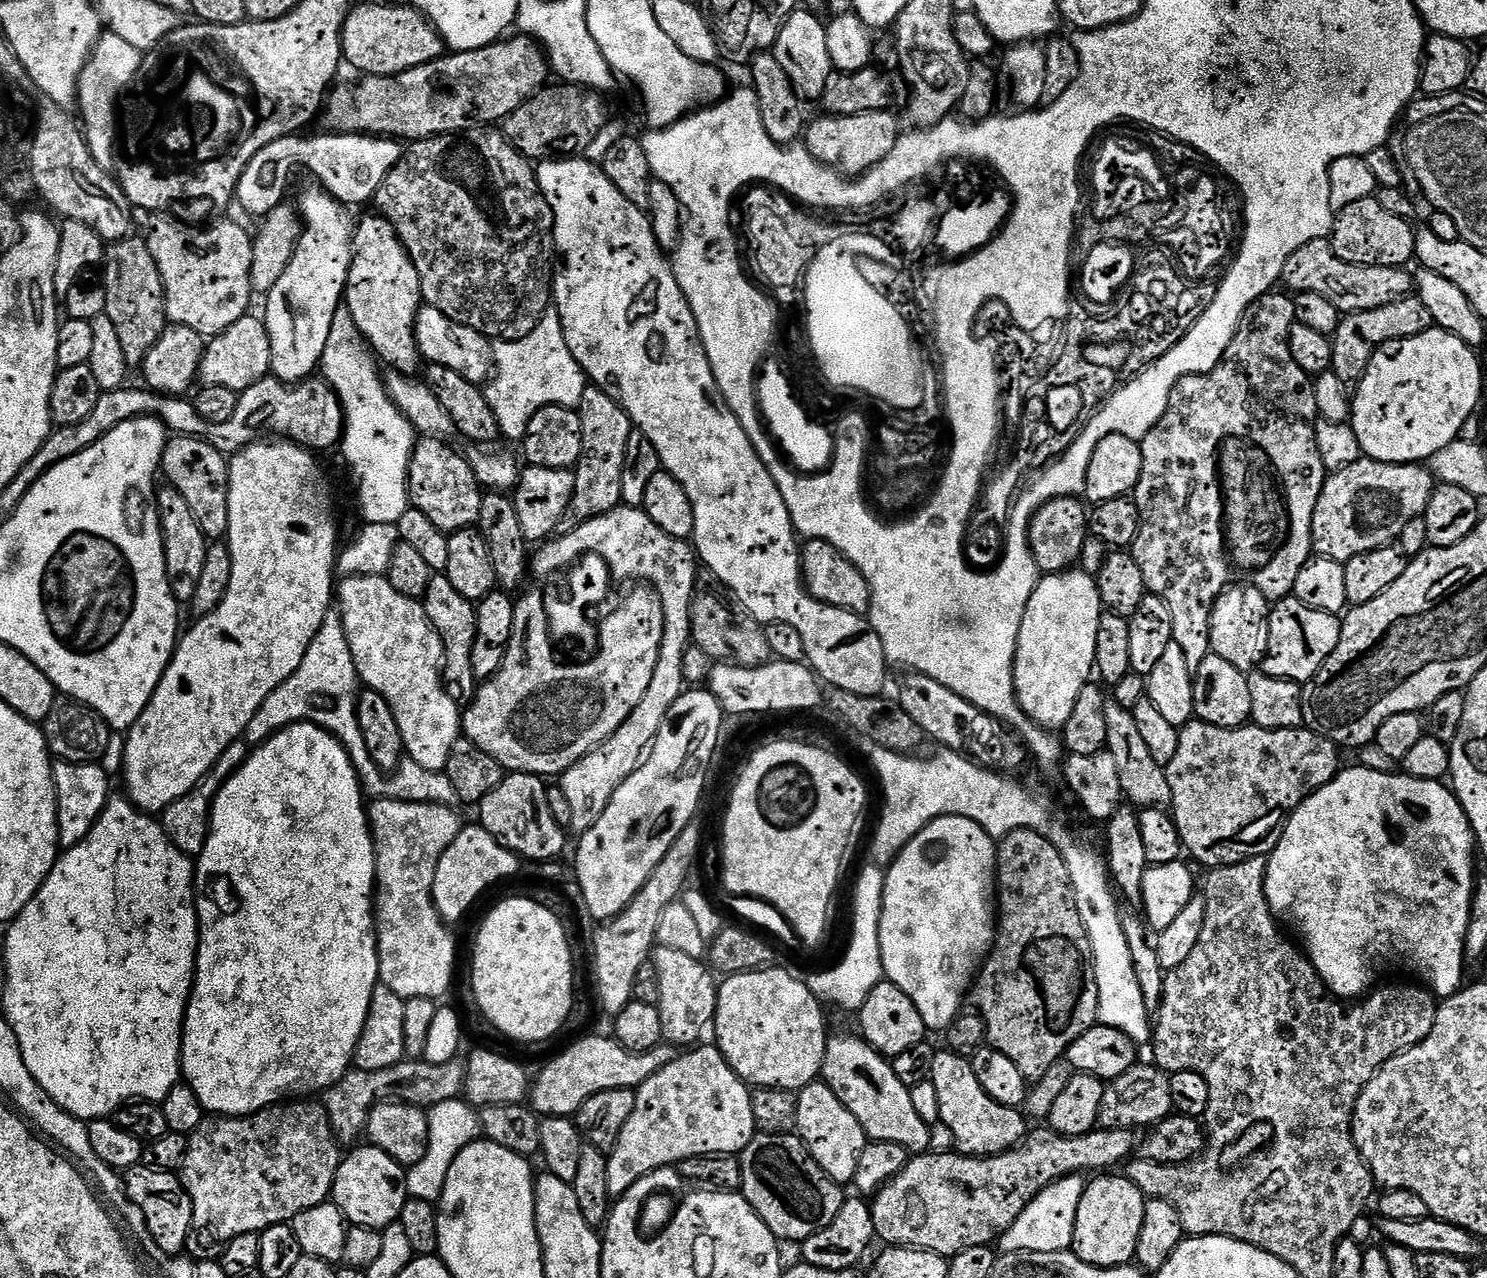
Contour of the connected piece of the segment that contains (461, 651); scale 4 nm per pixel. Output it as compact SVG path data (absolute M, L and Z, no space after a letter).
M447 574L433 575L430 586L426 586L423 598L424 613L432 623L432 628L440 636L444 644L444 669L442 675L450 698L461 706L467 706L476 696L478 681L470 666L470 656L474 650L474 634L476 633L476 604L462 598Z

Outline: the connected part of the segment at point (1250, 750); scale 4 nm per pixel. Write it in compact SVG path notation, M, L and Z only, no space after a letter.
M1195 718L1188 721L1183 728L1180 729L1180 737L1178 738L1178 751L1174 753L1173 760L1168 763L1167 773L1170 782L1170 794L1172 802L1170 805L1170 815L1176 824L1176 829L1180 835L1180 843L1183 851L1188 852L1200 864L1205 864L1205 869L1221 868L1222 866L1230 866L1237 864L1243 860L1249 860L1255 856L1267 857L1278 846L1278 842L1284 837L1283 827L1289 816L1308 799L1312 793L1317 792L1322 786L1326 786L1341 771L1340 764L1341 749L1332 741L1318 733L1310 731L1306 727L1298 728L1257 728L1255 726L1245 726L1243 728L1223 728L1222 726L1214 726L1207 724L1204 720Z

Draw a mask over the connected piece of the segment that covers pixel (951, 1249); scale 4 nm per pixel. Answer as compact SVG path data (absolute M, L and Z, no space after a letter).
M1047 1126L1037 1128L1040 1129L1037 1132L1029 1131L1016 1147L999 1152L997 1156L966 1156L955 1150L929 1150L913 1155L907 1166L871 1197L877 1237L881 1241L884 1239L883 1243L888 1246L921 1248L927 1252L937 1252L945 1258L957 1256L962 1250L970 1250L974 1246L995 1245L1000 1235L1010 1230L1018 1214L1030 1206L1030 1202L1046 1185L1064 1176L1100 1174L1115 1169L1112 1168L1115 1164L1123 1165L1138 1148L1137 1133L1131 1128L1093 1130L1081 1136L1059 1136Z

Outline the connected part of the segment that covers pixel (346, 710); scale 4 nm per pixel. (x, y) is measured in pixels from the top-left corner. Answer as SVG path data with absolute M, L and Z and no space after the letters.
M332 610L322 622L316 637L310 642L306 658L302 658L302 666L298 666L298 670L294 670L294 674L290 674L290 678L286 678L282 686L274 689L270 698L262 702L258 714L250 718L246 739L249 745L259 746L269 740L275 732L280 732L291 724L316 724L335 736L340 745L348 751L361 785L369 793L372 791L373 797L445 806L459 805L461 801L450 783L447 771L426 770L426 766L418 766L418 762L407 758L401 760L396 771L389 776L380 771L379 766L370 758L370 750L366 750L366 742L362 742L362 730L358 730L357 695L358 677L350 646L346 642L346 630L340 621L339 611Z

